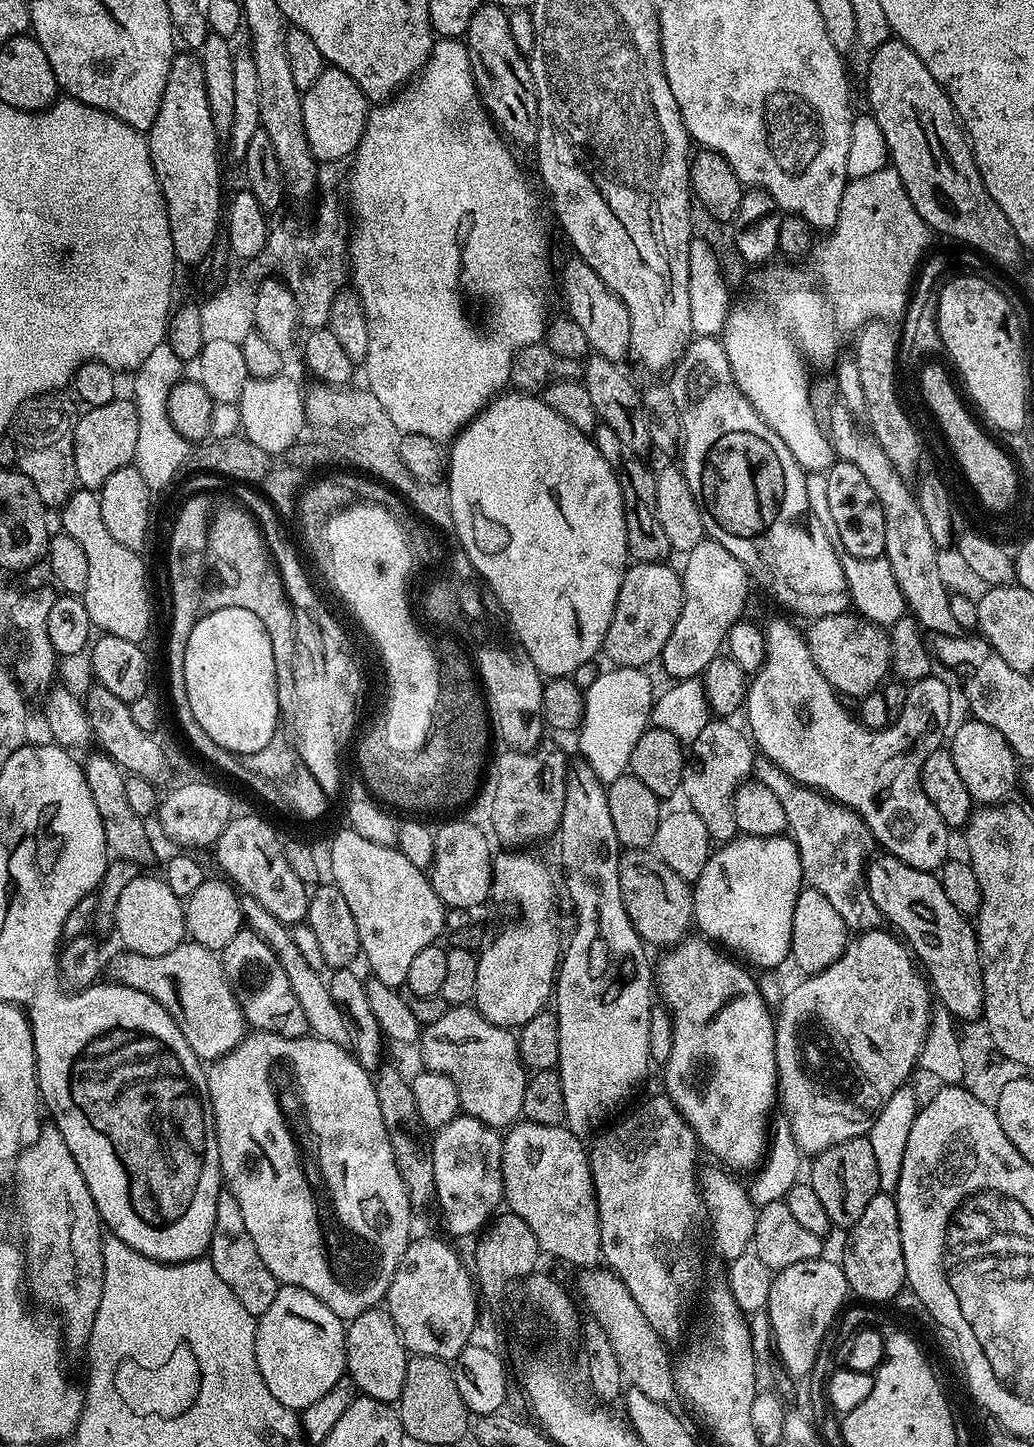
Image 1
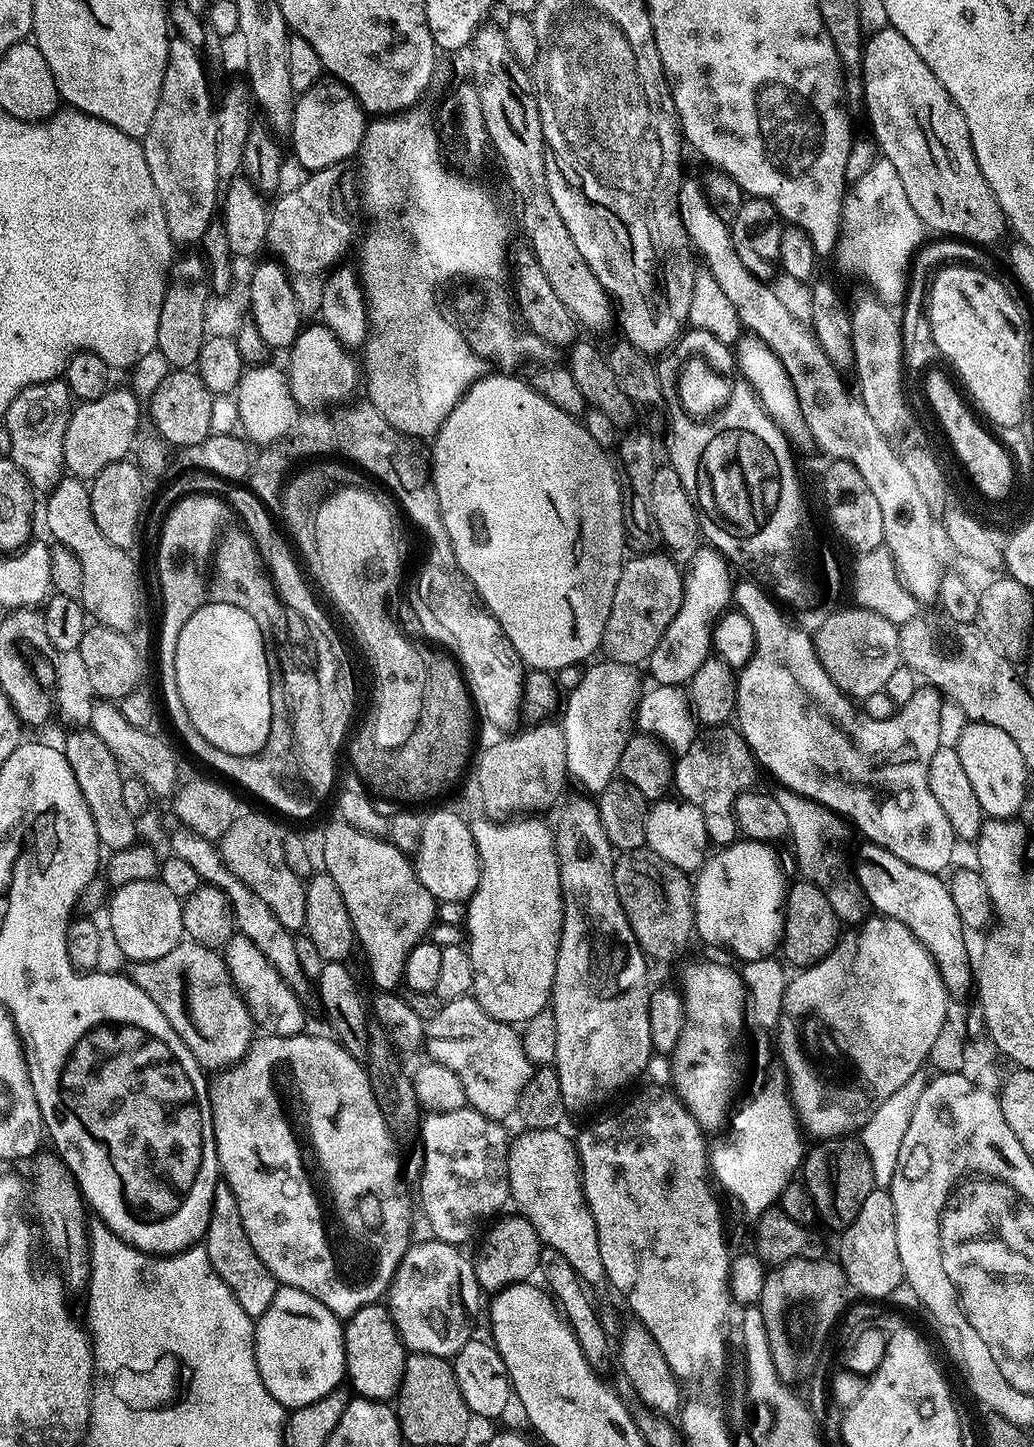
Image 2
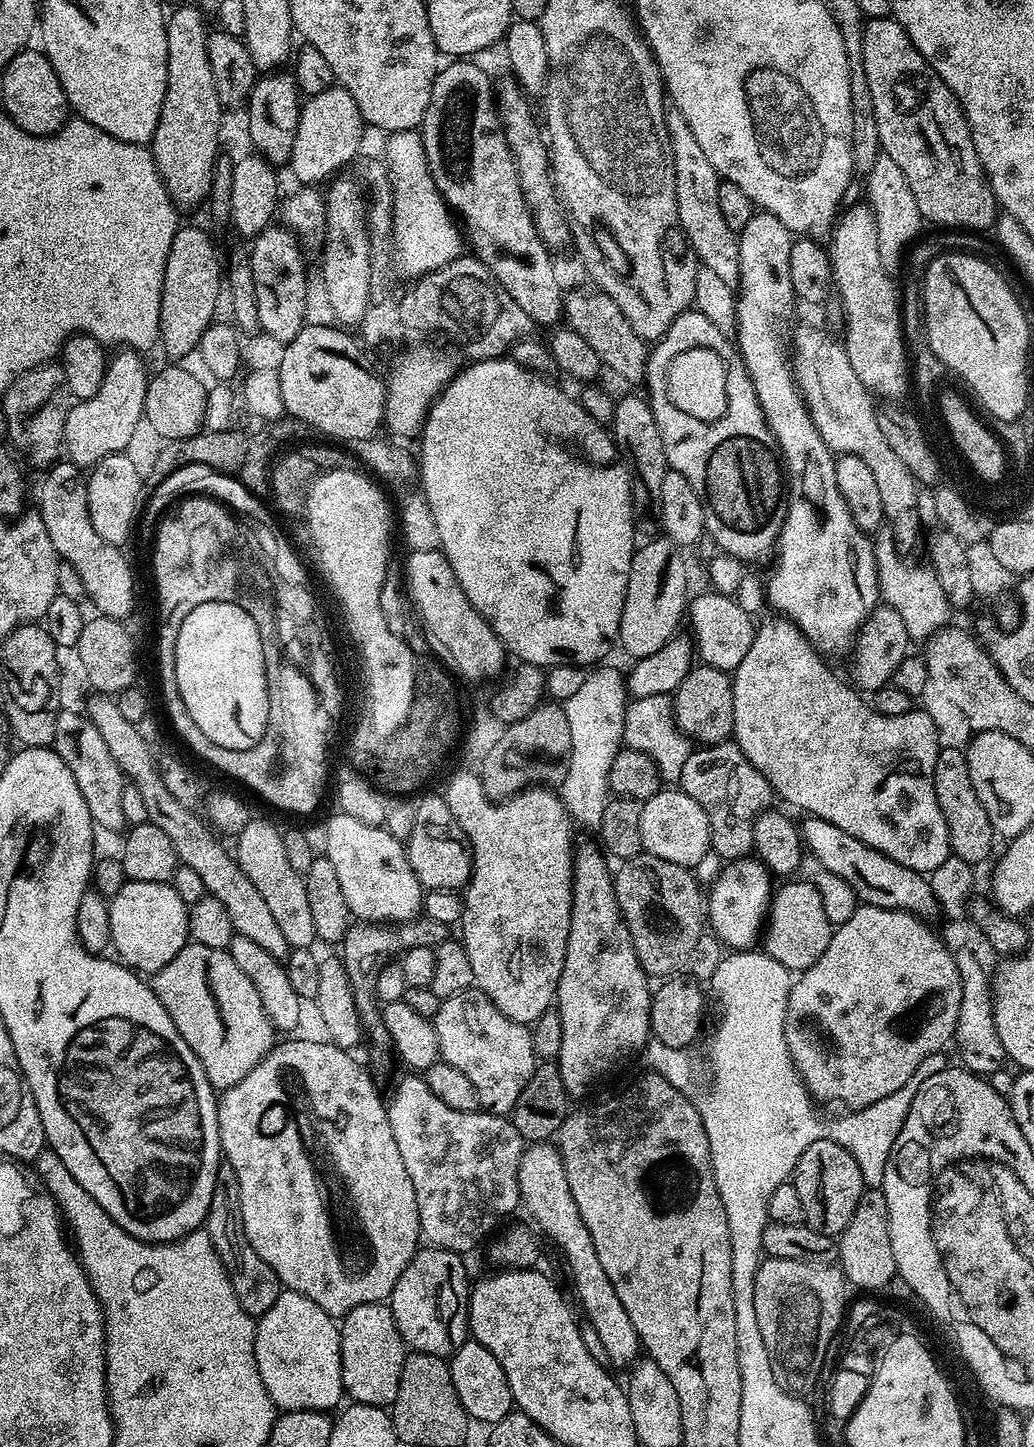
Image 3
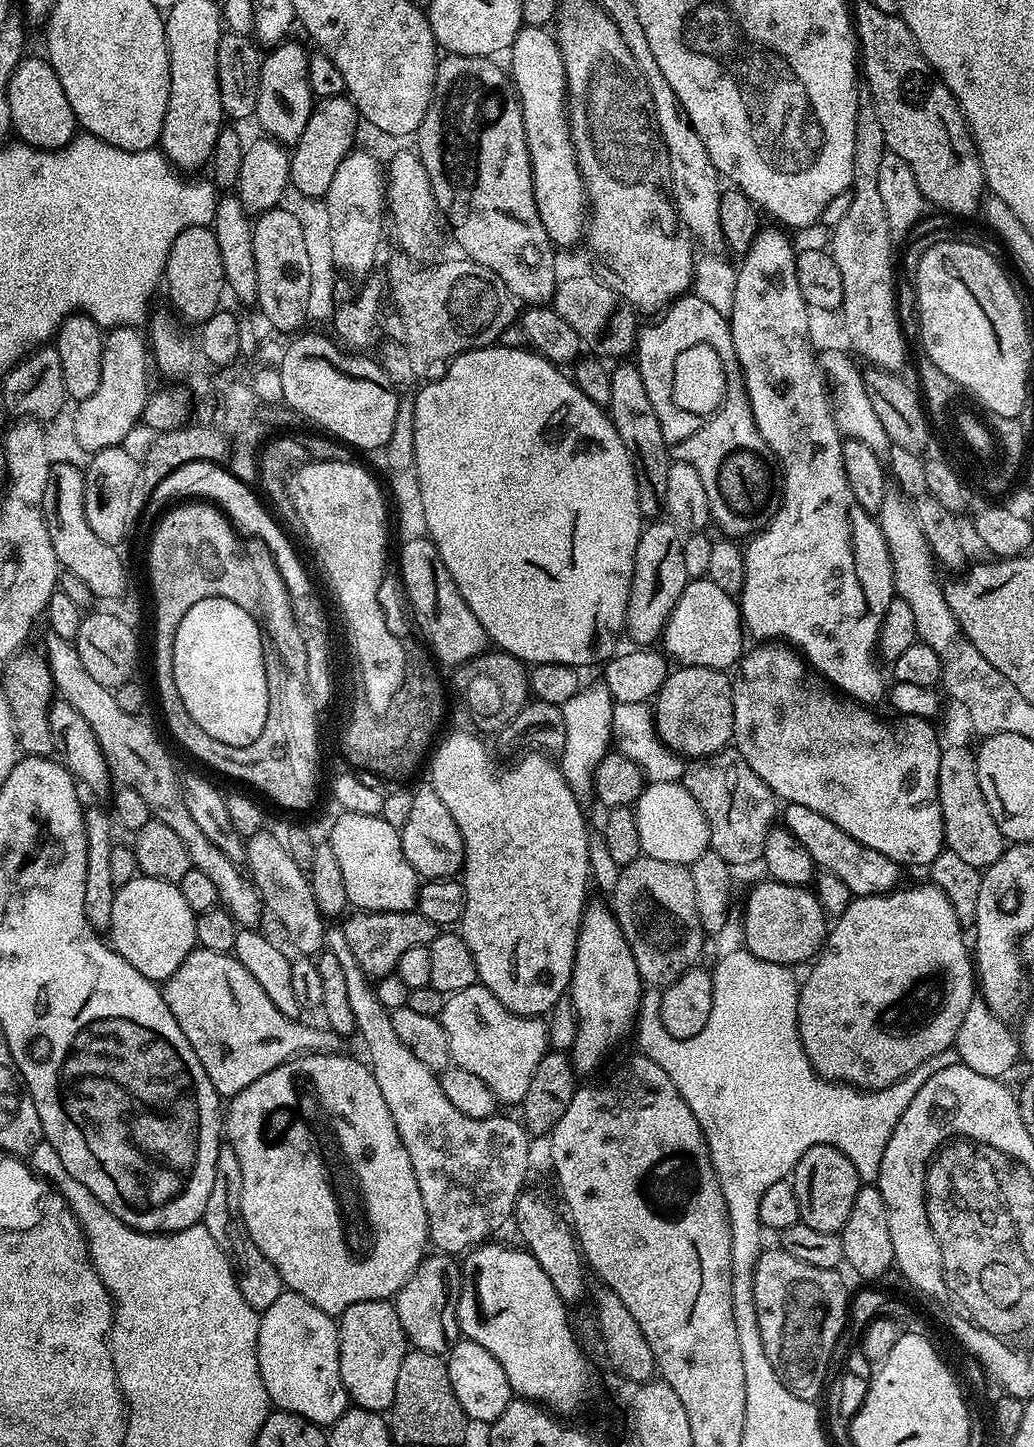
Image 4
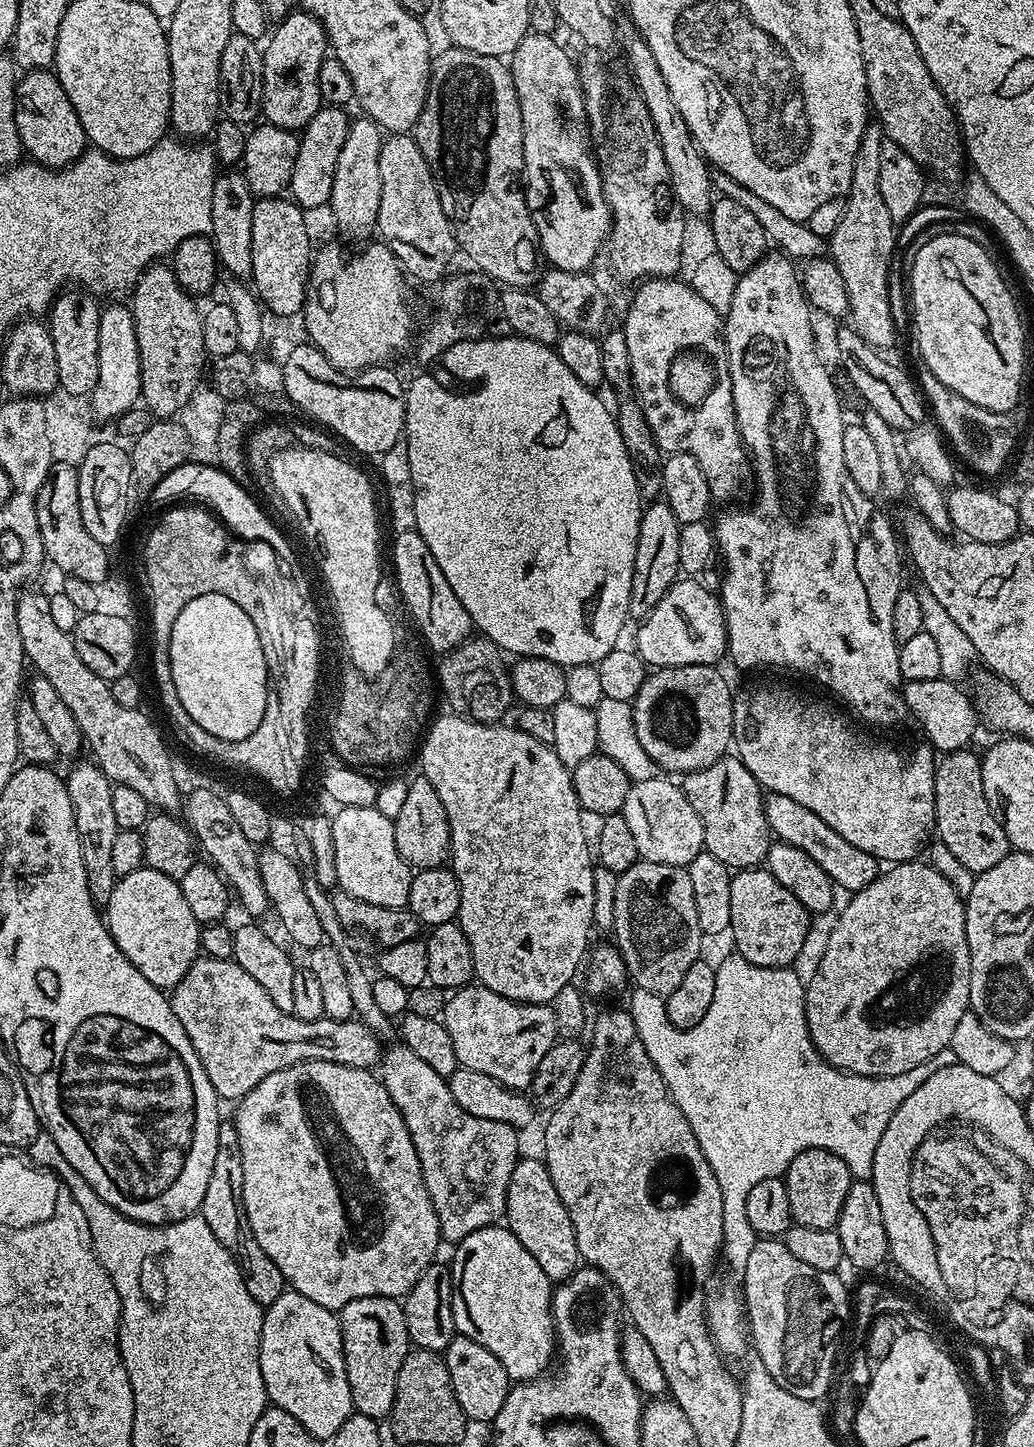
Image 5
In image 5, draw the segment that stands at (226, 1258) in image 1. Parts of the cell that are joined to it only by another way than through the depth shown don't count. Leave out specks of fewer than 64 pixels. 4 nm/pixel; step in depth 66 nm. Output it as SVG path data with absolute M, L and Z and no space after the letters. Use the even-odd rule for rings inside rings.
M221 1123L218 1130L218 1154L214 1154L214 1170L210 1170L210 1186L206 1186L206 1198L202 1198L200 1217L214 1230L218 1242L230 1250L240 1263L240 1272L244 1275L246 1290L250 1290L250 1298L261 1306L273 1304L285 1292L286 1285L282 1270L270 1262L266 1250L258 1246L258 1238L250 1230L250 1222L246 1218L244 1199L242 1198L242 1150L238 1146L238 1134L235 1123Z

